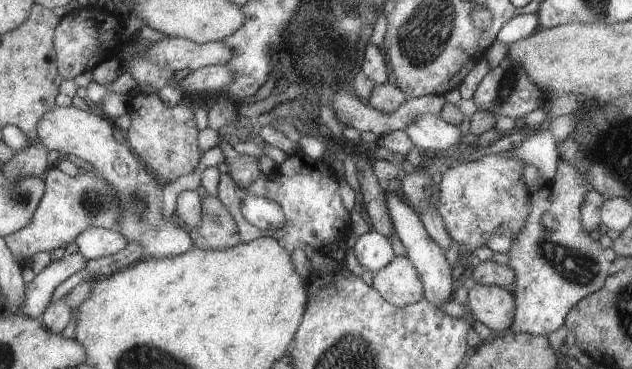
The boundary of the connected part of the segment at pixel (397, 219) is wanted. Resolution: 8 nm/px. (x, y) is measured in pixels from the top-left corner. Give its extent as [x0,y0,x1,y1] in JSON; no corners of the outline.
[385,190,452,307]

